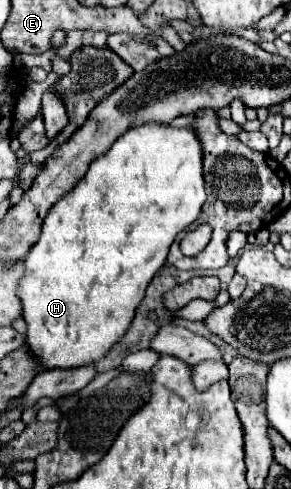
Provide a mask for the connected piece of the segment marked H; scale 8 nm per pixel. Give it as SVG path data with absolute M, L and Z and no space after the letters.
M147 122L141 124L141 134L137 136L135 128L139 126L131 126L121 138L117 138L117 142L113 142L113 146L109 148L109 152L105 152L101 158L93 160L85 178L81 178L81 182L77 182L77 186L65 194L47 214L45 222L43 222L43 232L39 236L39 240L33 244L31 252L25 258L25 276L21 278L21 286L17 290L17 296L21 298L23 304L23 318L27 322L27 346L29 350L41 358L39 362L47 368L77 368L77 366L85 366L89 362L99 360L101 356L107 354L107 350L125 334L125 330L129 328L137 306L141 304L145 290L149 286L149 282L153 280L153 276L157 274L157 270L165 264L167 260L167 252L169 246L173 244L175 236L179 232L183 232L187 226L191 226L195 222L195 218L199 218L201 208L205 204L205 180L203 180L203 162L201 162L201 144L197 142L197 132L191 126L183 126L183 128L173 128L169 124L159 124L159 122Z

